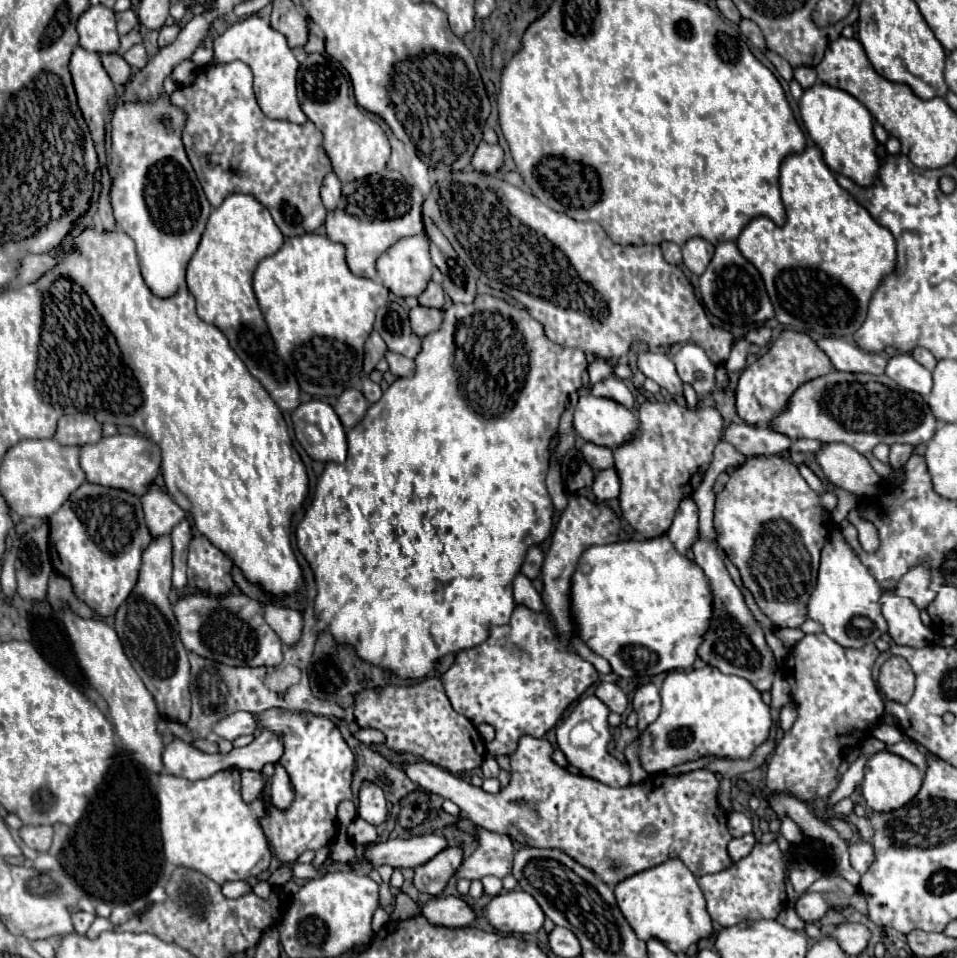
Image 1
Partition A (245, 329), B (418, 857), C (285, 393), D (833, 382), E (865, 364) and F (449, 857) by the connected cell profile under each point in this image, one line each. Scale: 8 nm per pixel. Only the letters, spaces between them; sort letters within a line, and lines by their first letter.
A C
B
D
E
F

